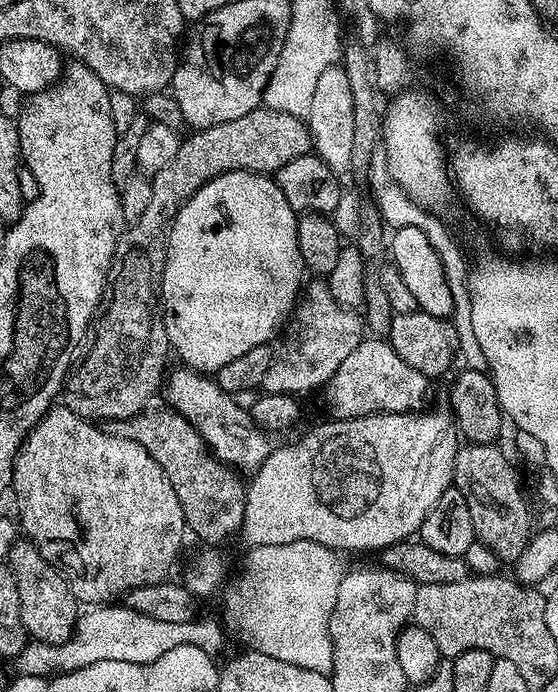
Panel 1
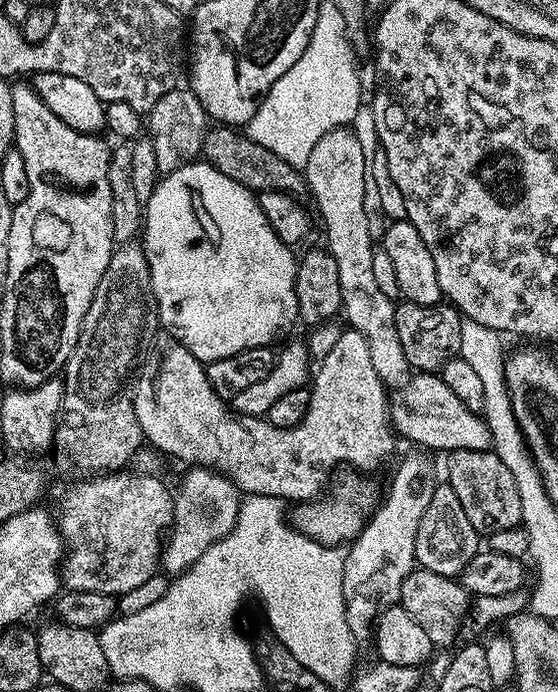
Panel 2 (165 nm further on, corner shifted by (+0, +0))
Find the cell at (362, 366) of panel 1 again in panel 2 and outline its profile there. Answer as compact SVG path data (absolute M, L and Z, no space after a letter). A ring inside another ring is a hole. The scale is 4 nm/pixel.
M412 374L391 393L392 426L397 437L413 440L413 445L424 450L437 448L441 454L458 450L489 451L492 435L483 415L472 412L457 398L450 386L436 374Z

